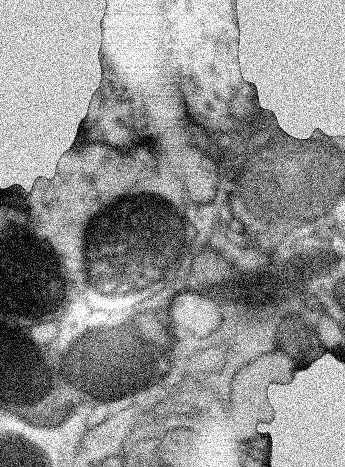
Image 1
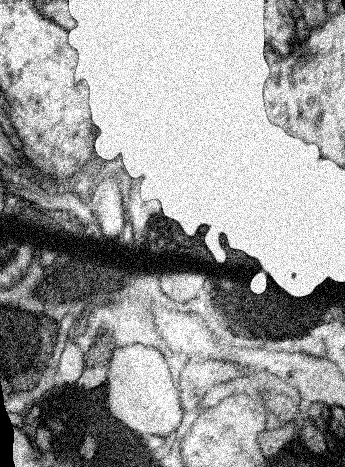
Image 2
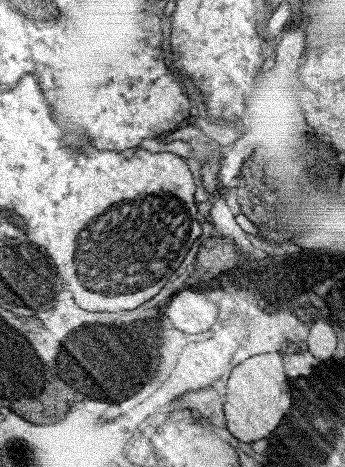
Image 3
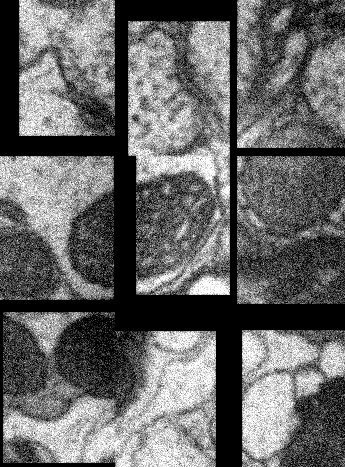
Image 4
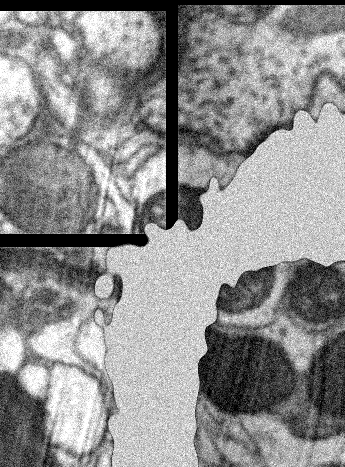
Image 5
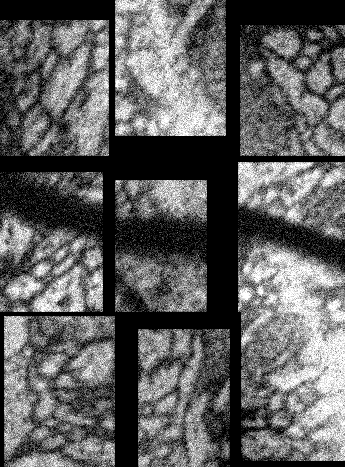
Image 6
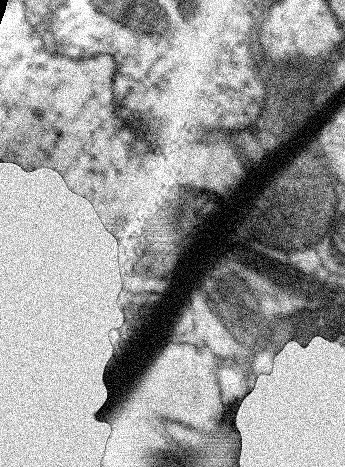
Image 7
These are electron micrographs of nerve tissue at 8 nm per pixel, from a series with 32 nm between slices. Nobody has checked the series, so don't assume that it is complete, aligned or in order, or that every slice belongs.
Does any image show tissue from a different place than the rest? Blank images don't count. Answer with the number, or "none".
6

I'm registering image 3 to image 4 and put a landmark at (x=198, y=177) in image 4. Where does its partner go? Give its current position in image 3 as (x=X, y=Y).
(x=177, y=194)

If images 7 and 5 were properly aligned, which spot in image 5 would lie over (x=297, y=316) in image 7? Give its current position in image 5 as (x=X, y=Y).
(x=0, y=283)

